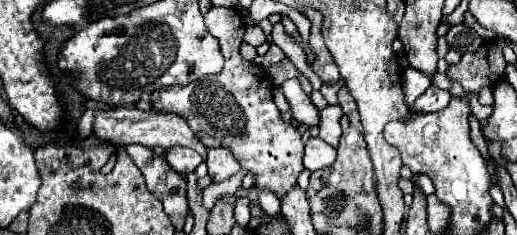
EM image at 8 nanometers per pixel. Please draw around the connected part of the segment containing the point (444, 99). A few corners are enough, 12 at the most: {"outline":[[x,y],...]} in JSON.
{"outline":[[430,86],[412,104],[418,112],[438,112],[448,106],[450,92]]}

